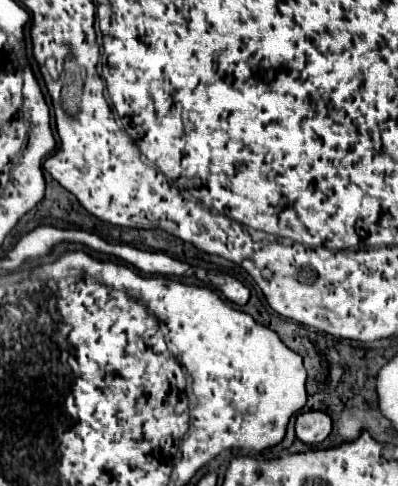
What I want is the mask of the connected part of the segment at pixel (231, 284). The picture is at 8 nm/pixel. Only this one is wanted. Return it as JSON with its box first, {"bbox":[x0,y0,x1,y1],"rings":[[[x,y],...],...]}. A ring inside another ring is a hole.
{"bbox":[220,276,250,306],"rings":[[[226,276],[226,282],[220,286],[220,292],[224,294],[224,298],[228,298],[230,302],[234,302],[238,306],[244,306],[250,298],[248,288],[242,282],[238,282],[234,276]]]}

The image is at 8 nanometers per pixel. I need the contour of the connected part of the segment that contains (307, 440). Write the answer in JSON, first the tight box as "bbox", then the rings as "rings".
{"bbox":[296,412,332,446],"rings":[[[302,412],[296,420],[296,436],[300,442],[314,446],[326,440],[332,430],[332,420],[324,412]]]}

